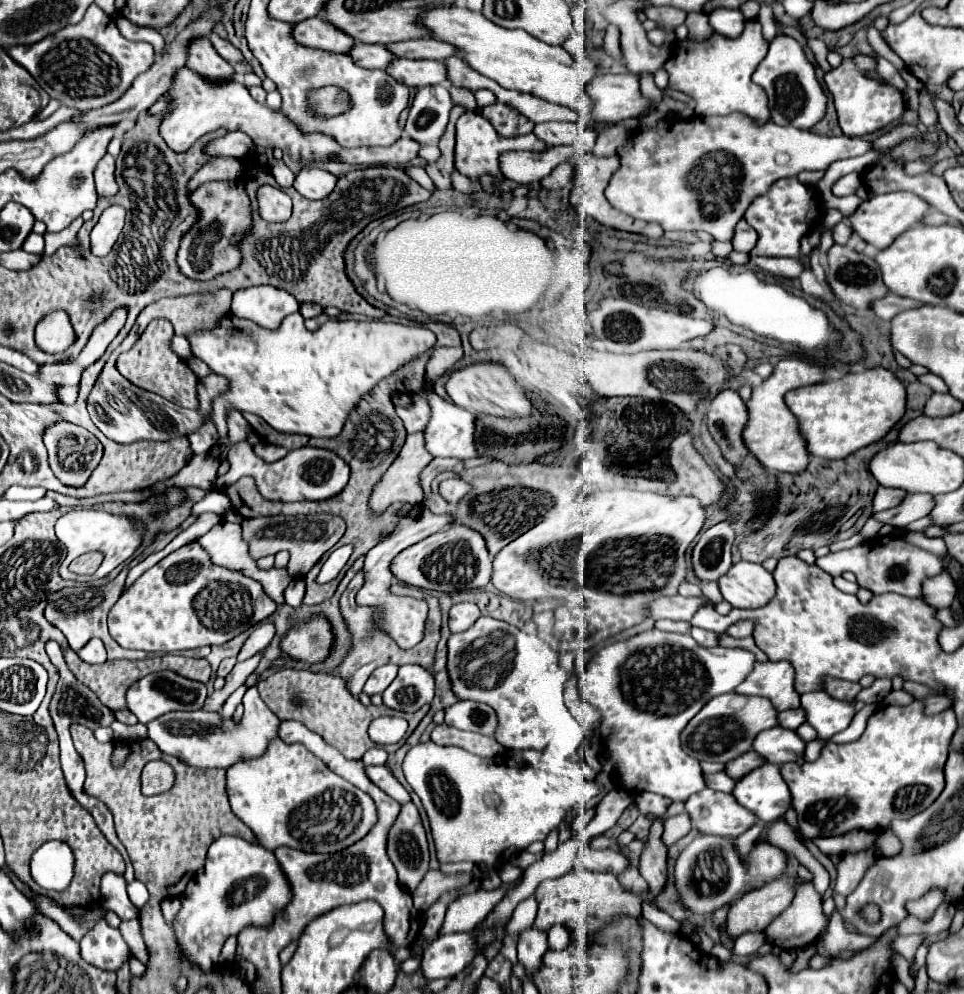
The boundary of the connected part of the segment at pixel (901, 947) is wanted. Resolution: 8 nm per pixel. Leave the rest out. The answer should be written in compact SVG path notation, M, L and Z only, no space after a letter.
M913 934L908 936L897 936L892 943L892 947L901 954L910 965L910 968L914 963L914 956L917 947L922 944L924 936L922 934Z

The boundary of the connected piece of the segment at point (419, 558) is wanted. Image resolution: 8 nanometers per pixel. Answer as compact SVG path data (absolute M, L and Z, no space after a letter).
M453 523L447 531L439 531L429 535L427 539L403 549L391 561L391 573L399 581L429 589L429 591L463 591L477 589L489 583L491 579L491 557L487 553L485 541L473 529L467 529L459 523Z

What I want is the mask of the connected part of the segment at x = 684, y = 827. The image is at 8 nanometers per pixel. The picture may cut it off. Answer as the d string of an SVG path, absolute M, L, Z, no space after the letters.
M687 813L675 815L675 817L667 817L665 819L665 833L663 833L663 843L667 847L671 847L673 843L677 843L681 837L685 837L691 831L691 821Z

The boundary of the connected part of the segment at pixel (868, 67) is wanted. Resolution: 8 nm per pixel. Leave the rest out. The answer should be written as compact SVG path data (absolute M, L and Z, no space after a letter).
M857 55L843 59L843 63L837 69L831 69L825 75L825 85L833 95L843 133L873 133L903 117L907 109L903 93L889 83L867 77L867 73L875 69L877 69L877 55Z

